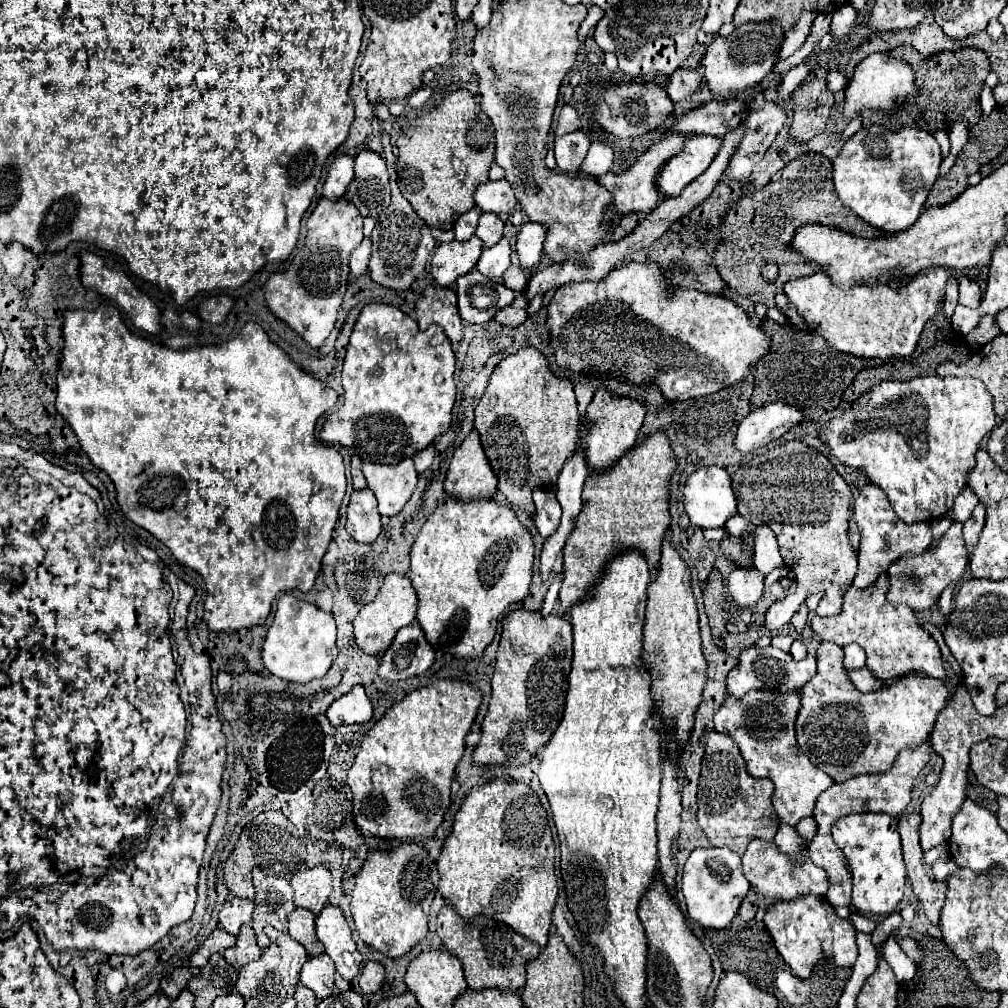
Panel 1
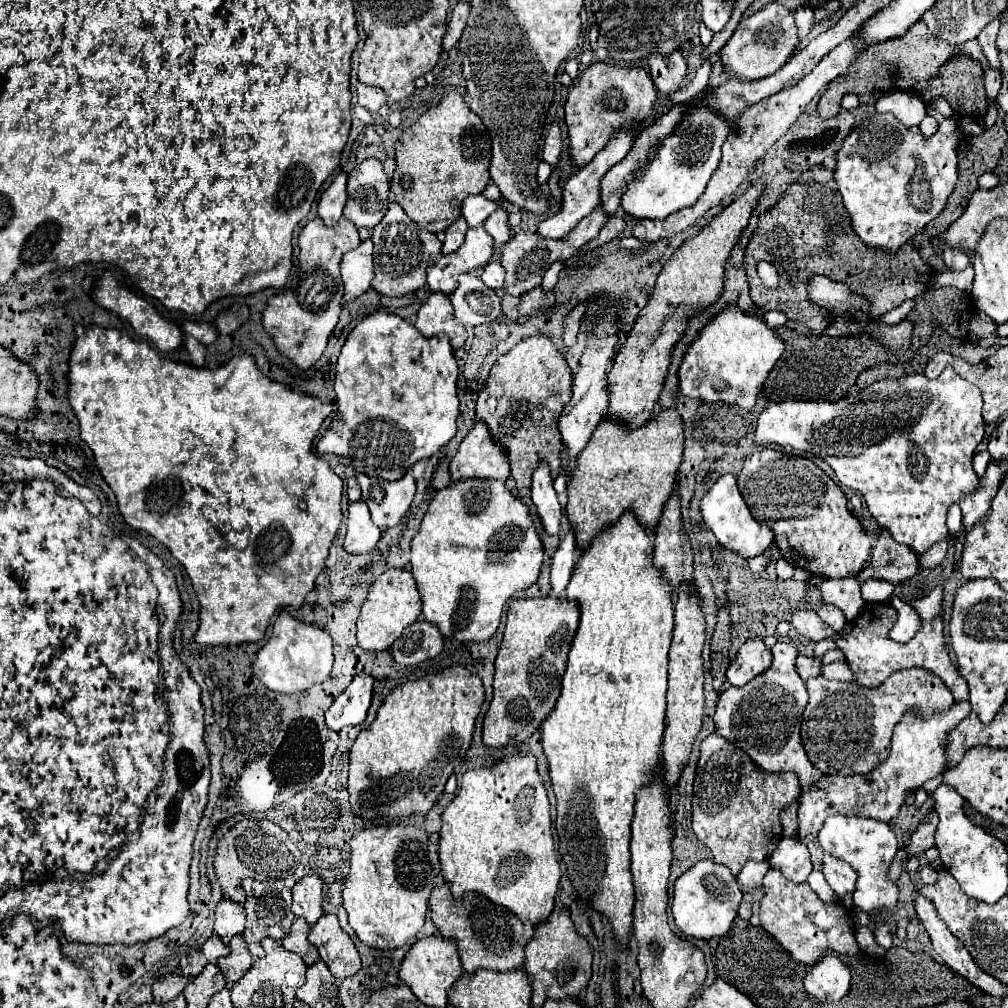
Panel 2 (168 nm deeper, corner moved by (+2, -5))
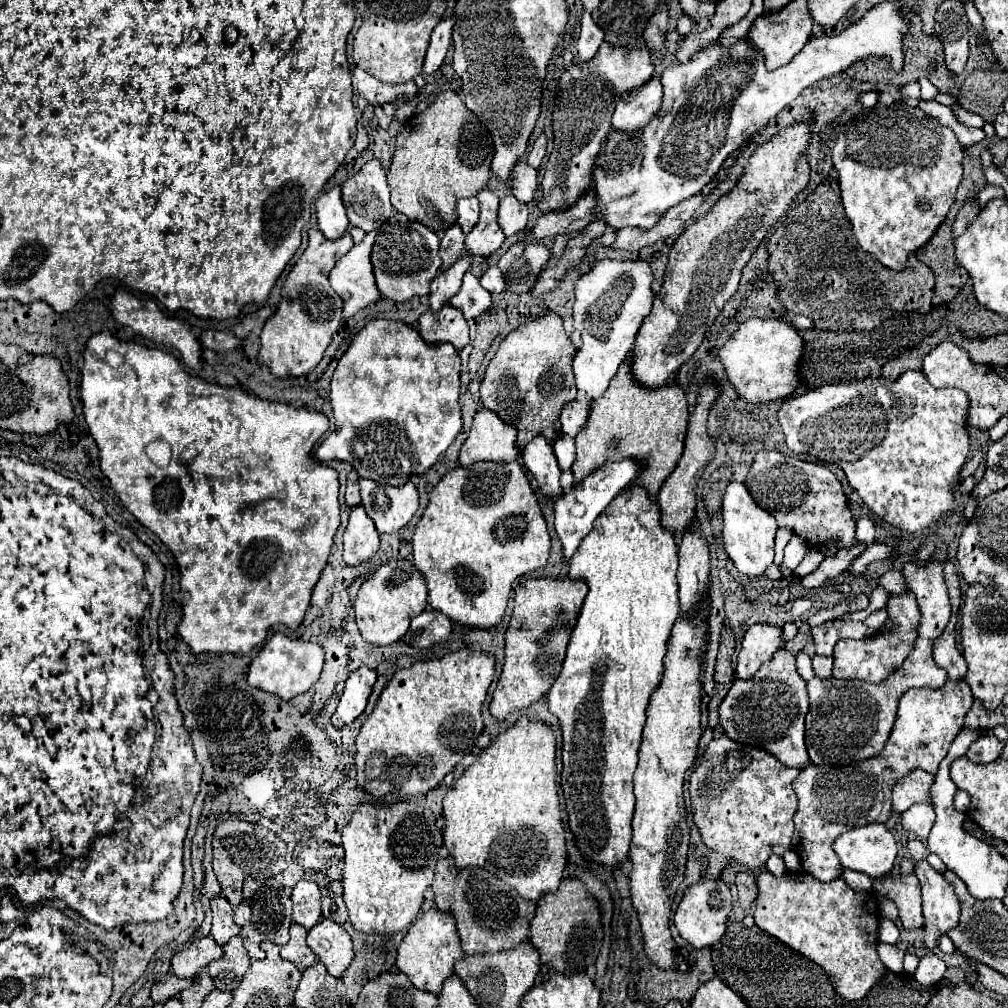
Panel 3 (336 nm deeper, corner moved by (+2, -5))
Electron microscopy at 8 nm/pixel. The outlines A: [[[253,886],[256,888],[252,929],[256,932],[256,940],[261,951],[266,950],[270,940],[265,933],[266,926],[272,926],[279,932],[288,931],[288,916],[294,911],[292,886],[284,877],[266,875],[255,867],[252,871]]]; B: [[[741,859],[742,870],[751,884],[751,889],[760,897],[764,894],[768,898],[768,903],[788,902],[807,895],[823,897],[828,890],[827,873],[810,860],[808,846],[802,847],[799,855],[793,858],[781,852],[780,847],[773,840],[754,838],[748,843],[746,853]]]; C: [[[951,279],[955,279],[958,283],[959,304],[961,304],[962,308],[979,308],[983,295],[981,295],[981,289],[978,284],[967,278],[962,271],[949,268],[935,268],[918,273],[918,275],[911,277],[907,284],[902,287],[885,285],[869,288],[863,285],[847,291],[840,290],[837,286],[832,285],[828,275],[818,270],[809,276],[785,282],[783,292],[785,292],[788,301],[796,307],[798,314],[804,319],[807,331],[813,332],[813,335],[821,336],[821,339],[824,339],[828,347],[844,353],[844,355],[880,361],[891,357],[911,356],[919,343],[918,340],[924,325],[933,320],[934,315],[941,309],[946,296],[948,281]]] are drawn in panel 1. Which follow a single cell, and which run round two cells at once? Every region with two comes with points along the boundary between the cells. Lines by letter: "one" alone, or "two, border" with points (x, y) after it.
A: one
B: one
C: one

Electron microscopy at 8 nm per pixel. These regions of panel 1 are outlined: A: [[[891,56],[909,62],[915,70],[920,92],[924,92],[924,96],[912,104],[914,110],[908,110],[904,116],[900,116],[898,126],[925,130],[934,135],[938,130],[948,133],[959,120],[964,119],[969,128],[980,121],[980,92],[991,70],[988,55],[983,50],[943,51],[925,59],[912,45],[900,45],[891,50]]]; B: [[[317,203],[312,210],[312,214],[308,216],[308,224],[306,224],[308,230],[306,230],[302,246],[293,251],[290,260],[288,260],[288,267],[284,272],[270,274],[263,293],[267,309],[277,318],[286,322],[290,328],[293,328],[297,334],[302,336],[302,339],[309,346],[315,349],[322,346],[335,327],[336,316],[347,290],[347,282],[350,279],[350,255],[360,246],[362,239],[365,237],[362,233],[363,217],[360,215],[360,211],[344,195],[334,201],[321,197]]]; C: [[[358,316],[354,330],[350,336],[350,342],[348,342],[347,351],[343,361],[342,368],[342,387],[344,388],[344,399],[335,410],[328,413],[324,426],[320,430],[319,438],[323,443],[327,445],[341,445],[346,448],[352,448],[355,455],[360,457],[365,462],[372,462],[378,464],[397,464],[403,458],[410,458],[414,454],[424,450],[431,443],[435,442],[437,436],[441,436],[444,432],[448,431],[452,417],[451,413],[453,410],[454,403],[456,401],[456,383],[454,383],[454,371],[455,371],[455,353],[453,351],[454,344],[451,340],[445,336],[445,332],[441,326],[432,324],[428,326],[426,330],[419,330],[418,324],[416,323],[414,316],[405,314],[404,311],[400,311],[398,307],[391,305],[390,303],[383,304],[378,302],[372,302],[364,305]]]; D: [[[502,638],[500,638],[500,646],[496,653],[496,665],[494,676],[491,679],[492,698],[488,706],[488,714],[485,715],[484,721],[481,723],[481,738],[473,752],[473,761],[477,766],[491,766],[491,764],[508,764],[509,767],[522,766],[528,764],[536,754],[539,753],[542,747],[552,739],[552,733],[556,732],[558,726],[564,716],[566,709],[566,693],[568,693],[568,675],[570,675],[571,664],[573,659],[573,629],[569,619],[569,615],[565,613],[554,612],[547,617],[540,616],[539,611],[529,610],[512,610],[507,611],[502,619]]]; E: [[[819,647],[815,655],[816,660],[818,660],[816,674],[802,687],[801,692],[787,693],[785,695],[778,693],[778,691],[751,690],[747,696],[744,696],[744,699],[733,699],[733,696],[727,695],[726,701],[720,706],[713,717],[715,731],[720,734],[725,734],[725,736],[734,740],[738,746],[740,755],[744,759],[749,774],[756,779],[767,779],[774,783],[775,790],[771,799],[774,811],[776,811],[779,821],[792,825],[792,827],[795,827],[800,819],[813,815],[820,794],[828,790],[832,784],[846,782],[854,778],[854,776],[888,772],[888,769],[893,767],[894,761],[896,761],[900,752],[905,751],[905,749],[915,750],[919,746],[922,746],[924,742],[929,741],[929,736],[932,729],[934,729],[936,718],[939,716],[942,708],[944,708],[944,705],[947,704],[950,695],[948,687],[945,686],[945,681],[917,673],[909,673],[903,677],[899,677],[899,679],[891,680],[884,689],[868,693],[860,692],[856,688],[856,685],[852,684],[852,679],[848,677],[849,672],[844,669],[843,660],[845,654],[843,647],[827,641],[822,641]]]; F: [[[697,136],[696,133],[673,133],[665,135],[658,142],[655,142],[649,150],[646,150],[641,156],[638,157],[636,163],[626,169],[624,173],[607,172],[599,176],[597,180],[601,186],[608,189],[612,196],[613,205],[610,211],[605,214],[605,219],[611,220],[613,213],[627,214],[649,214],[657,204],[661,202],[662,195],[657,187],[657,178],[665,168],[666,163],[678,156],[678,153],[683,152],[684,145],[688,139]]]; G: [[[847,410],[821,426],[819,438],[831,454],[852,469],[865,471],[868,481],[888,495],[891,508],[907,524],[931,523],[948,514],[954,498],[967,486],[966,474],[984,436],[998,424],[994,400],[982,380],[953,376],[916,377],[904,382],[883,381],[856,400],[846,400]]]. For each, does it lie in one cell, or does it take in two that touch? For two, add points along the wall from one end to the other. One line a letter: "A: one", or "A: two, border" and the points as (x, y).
A: one
B: one
C: one
D: one
E: two, border (799, 692), (800, 705), (794, 723), (796, 746), (811, 762), (820, 767), (835, 782)
F: one
G: one

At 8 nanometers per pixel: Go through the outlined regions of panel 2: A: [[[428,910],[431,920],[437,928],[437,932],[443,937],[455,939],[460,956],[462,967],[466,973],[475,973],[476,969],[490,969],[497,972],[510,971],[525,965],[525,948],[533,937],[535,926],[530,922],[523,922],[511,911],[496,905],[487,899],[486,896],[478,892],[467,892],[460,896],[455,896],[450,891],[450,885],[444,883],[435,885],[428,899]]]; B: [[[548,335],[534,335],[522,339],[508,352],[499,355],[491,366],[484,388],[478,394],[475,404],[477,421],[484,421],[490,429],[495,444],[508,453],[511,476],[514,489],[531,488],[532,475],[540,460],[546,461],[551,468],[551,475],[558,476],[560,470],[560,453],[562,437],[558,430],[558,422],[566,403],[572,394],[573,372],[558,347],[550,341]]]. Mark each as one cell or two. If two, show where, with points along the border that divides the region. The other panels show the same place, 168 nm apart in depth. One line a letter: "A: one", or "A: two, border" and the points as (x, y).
A: one
B: one

